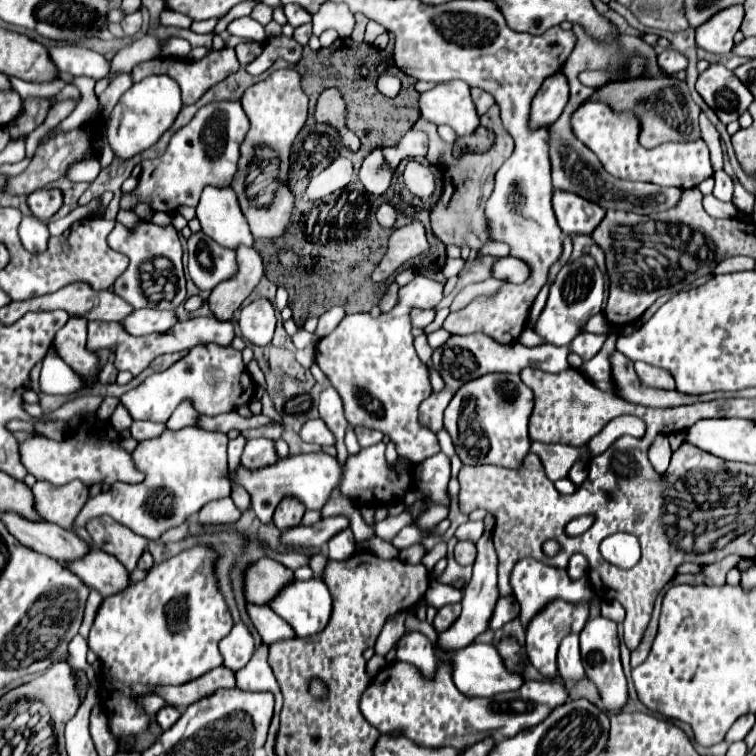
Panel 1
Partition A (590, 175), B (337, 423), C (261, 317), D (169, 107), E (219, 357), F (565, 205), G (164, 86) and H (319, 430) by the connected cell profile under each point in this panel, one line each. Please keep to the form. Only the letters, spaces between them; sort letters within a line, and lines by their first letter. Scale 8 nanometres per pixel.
A
B
C
D G
E
F
H

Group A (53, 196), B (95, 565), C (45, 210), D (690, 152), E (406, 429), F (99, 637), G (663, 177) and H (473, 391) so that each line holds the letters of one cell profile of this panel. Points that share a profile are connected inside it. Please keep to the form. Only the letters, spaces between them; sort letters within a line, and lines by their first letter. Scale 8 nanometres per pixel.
A C
B
D G
E
F
H

